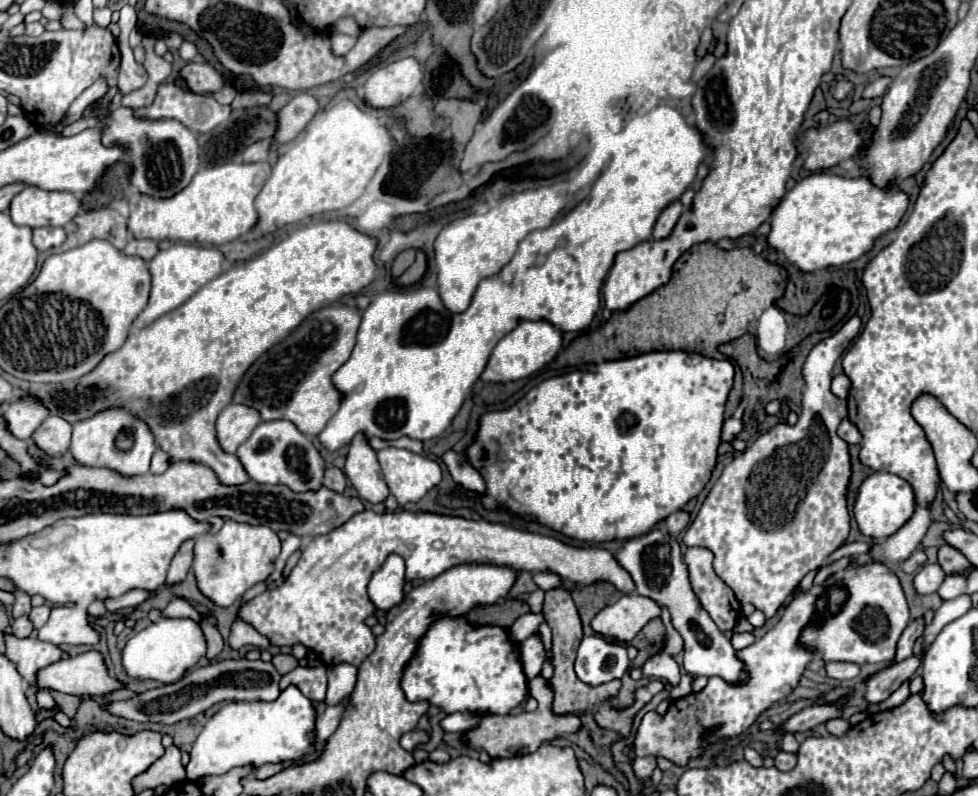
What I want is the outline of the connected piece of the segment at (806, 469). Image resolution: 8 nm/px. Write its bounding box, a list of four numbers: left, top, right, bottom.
[683,317,861,619]

